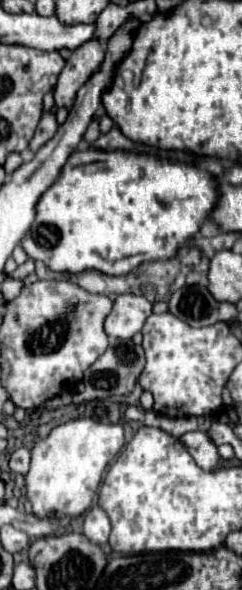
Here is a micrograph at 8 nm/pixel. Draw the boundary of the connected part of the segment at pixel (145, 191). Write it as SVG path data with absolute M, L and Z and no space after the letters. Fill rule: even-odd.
M77 151L61 169L57 181L41 195L35 207L35 221L21 245L31 259L43 261L53 271L81 273L95 269L105 275L127 275L143 261L173 257L199 231L215 201L217 189L213 175L195 165L163 163L153 155L129 155L121 151ZM153 199L163 207L159 213L153 211Z

